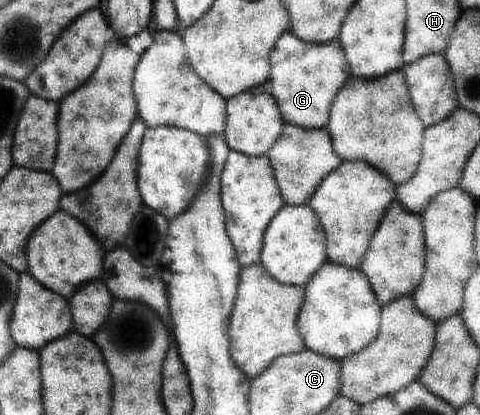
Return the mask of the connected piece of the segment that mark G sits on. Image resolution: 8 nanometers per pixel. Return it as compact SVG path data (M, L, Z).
M293 32L280 40L280 48L272 56L272 86L268 84L267 89L278 102L284 120L302 128L324 128L328 124L330 106L350 74L342 47L339 40L324 44L302 42Z

